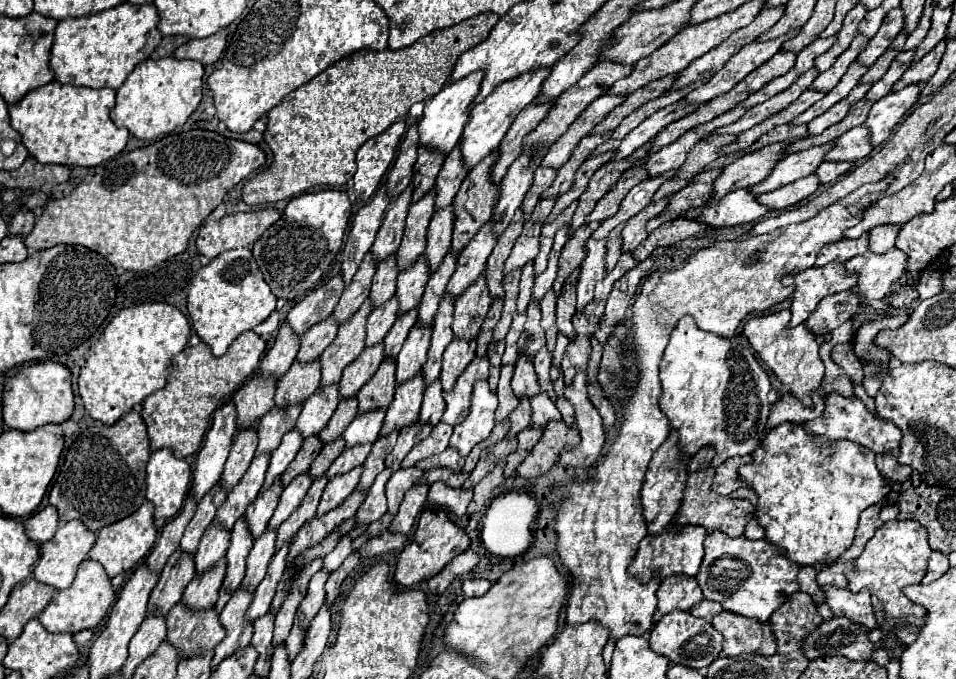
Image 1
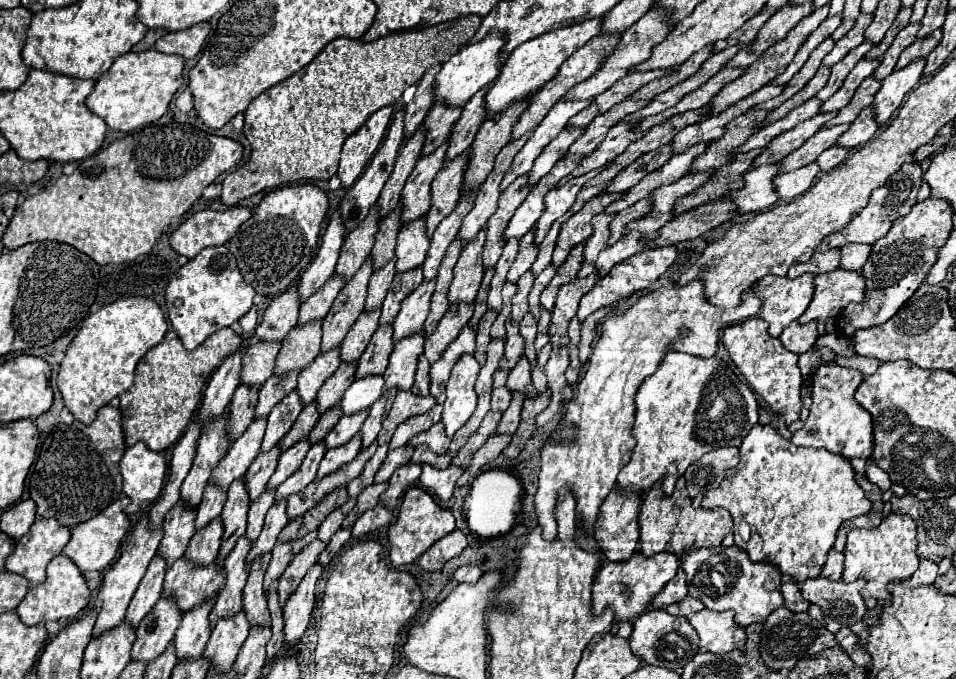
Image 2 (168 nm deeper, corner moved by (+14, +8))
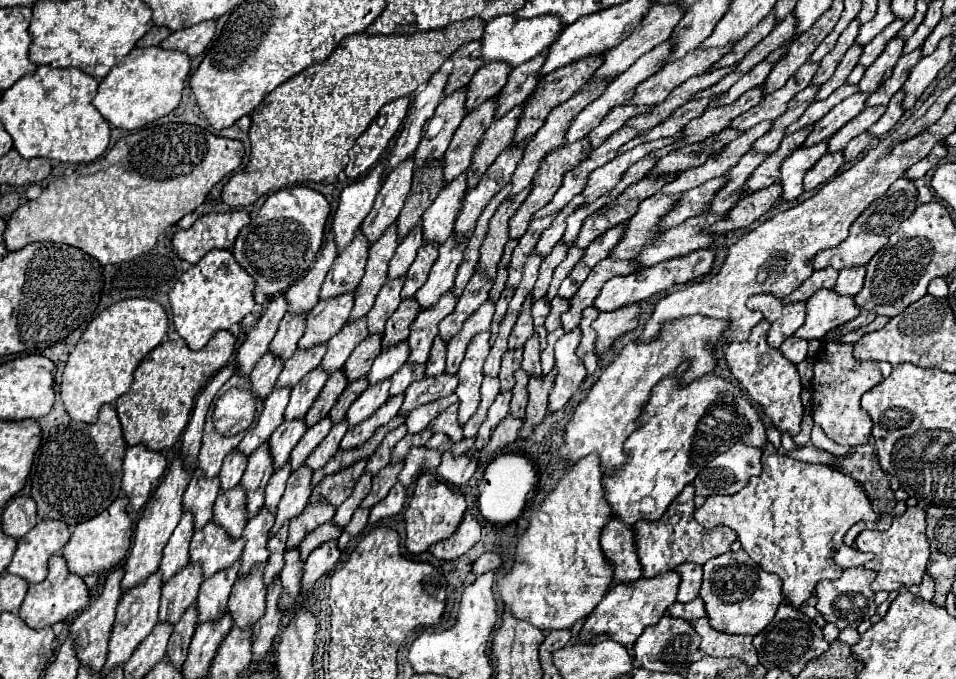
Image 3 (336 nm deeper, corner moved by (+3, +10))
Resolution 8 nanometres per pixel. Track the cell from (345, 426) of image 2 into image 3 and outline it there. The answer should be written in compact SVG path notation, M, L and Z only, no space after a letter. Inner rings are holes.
M390 379L386 381L380 381L376 385L370 385L354 403L352 407L348 409L348 423L350 427L368 419L380 405L384 405L388 401L388 389L390 389Z

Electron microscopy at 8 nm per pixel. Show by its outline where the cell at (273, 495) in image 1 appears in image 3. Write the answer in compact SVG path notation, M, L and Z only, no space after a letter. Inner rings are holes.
M302 419L284 421L270 437L270 451L274 457L274 469L280 469L290 459L290 451L296 447L296 443L306 433L306 423Z

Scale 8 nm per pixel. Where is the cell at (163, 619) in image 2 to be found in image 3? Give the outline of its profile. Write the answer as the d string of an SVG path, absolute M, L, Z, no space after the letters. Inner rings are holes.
M188 563L182 571L170 577L162 587L162 601L160 601L160 621L178 623L182 613L190 607L196 599L200 589L202 567L198 563Z

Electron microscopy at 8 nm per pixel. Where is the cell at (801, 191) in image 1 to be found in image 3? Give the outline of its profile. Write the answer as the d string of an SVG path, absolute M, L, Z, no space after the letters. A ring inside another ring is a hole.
M842 151L824 155L824 157L812 167L812 171L806 173L806 177L804 177L804 189L806 189L806 191L816 189L816 187L822 185L824 181L832 179L832 177L844 167L844 163L846 163L846 159L844 159L844 153L842 153Z

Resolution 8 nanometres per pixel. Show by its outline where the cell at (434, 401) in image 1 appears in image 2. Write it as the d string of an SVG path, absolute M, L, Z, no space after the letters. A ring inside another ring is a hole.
M423 355L419 357L419 367L417 367L417 373L415 373L415 385L411 387L411 393L423 395L423 397L429 395L429 363Z

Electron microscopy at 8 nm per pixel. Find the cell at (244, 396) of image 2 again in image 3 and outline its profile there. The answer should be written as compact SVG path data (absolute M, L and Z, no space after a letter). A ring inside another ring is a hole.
M266 351L264 357L254 365L250 373L250 381L258 397L268 397L268 393L272 393L282 367L284 367L284 361L276 359L270 351Z

